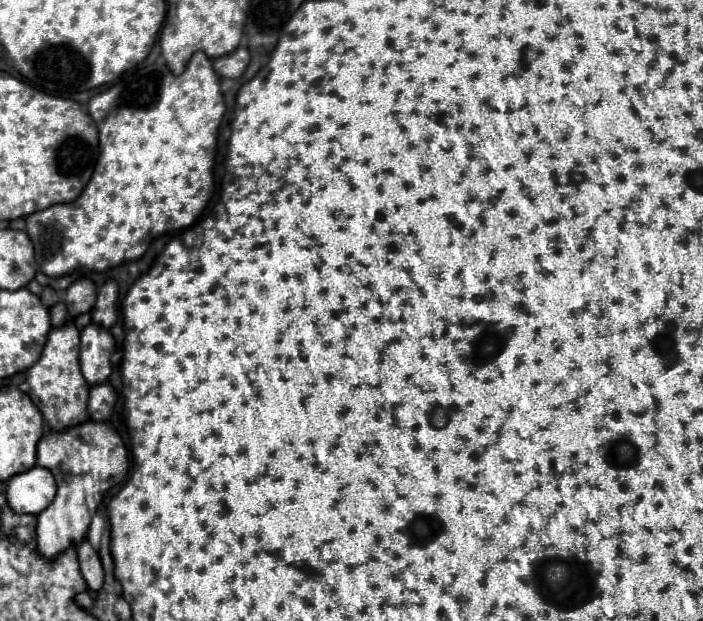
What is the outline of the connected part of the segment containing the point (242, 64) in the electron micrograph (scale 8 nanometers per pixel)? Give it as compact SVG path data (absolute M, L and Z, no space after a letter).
M239 47L227 57L219 57L213 61L213 69L221 79L239 79L249 63L249 51Z

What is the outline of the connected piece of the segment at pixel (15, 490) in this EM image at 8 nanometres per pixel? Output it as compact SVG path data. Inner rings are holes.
M37 465L7 481L9 507L19 515L39 515L55 499L55 493L57 485L51 471Z

